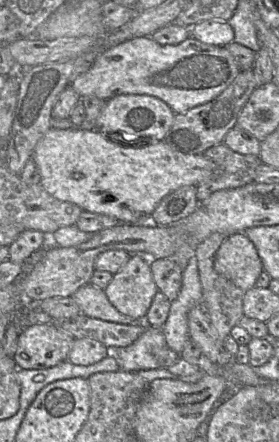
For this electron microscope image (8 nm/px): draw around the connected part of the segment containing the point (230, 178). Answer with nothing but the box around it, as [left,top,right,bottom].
[197,142,262,203]

